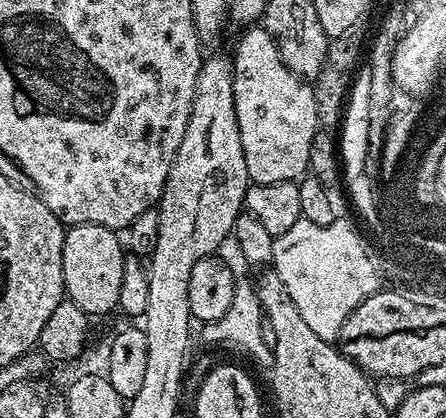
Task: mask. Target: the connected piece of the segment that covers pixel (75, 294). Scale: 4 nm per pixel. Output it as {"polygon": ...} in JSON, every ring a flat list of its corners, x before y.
{"polygon":[[69,226,67,227,64,236,64,247,62,248,62,268,64,269,64,292,65,295,74,304,78,304,78,308,82,308,85,314,89,316,95,316,95,314,108,314,113,309,114,311,119,307,120,304,120,293,122,292,122,268,124,267,124,260,126,257,125,247,122,245,120,247,120,242,118,239,117,231,107,230,104,226]]}

